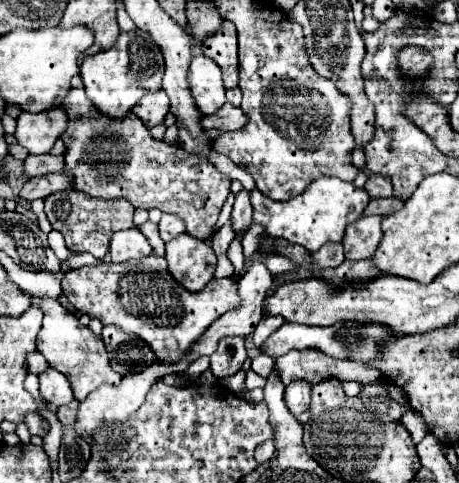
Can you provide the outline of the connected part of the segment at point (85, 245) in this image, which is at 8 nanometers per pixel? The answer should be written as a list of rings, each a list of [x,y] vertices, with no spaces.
[[[66,189],[52,193],[44,199],[44,211],[48,221],[52,223],[52,229],[60,231],[66,247],[72,253],[92,253],[96,259],[104,259],[110,247],[110,237],[118,229],[128,229],[132,227],[132,215],[134,215],[134,205],[126,199],[94,199],[82,191],[76,189]]]

